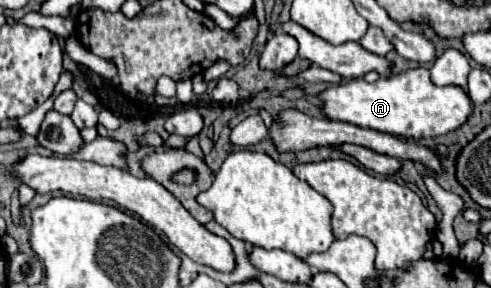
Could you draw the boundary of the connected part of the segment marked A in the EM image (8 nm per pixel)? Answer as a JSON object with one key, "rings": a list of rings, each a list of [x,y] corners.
{"rings":[[[423,67],[409,69],[391,77],[379,77],[375,83],[367,83],[365,79],[351,79],[343,85],[323,89],[319,93],[319,99],[321,113],[329,119],[353,123],[405,139],[427,139],[455,131],[467,121],[473,109],[463,89],[455,89],[453,85],[433,85],[429,79],[429,71]]]}

